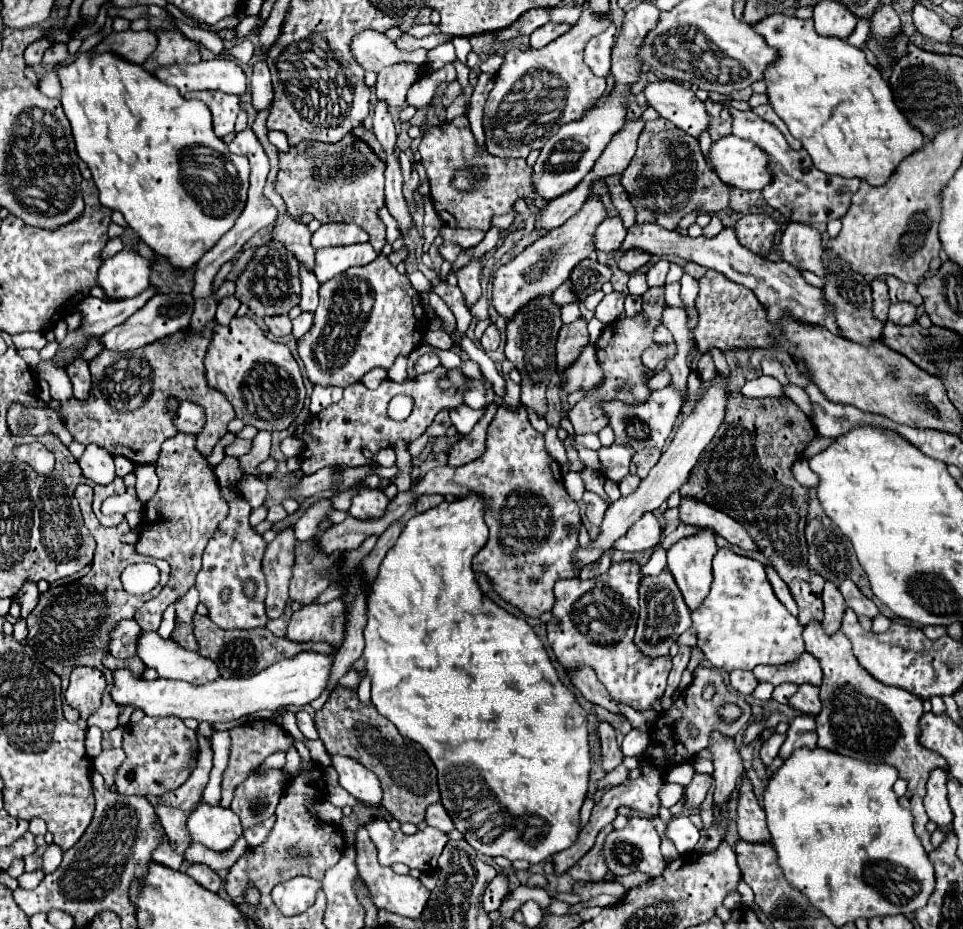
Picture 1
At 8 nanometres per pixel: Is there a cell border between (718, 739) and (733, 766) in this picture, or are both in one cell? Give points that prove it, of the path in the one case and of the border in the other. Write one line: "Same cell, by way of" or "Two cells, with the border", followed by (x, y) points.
Same cell, by way of (726, 753)

